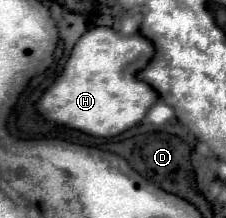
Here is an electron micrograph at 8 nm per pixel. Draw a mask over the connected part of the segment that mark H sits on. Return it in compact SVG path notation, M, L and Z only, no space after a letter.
M91 28L77 40L61 74L35 102L35 114L41 120L75 128L91 136L117 136L141 122L159 98L147 82L135 78L135 72L141 70L151 56L153 44L141 34L119 36L111 28Z

